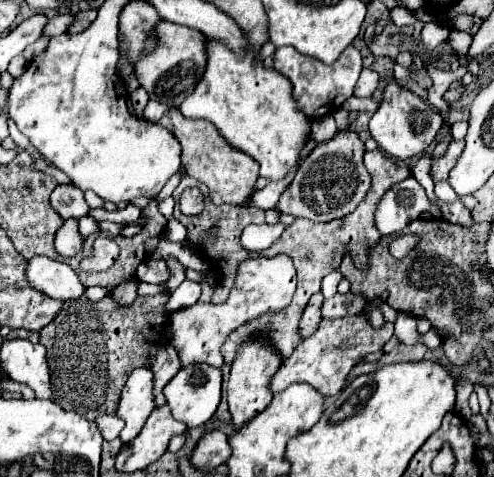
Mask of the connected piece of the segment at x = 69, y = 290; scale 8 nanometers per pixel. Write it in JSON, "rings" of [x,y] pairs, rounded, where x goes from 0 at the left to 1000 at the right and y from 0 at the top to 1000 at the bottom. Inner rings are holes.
{"rings":[[[71,535],[55,547],[51,581],[67,606],[123,631],[156,627],[172,610],[156,572],[140,556],[91,535]]]}

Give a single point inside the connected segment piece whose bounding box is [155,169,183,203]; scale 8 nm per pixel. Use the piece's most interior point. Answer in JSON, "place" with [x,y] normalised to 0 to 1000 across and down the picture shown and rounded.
{"place":[348,384]}

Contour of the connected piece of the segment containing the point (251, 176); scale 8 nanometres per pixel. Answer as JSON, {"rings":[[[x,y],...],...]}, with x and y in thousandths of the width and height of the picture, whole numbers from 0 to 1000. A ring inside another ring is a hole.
{"rings":[[[342,229],[326,249],[322,262],[342,270],[370,308],[370,350],[374,367],[407,379],[423,396],[423,413],[435,430],[468,426],[468,430],[496,430],[500,417],[512,409],[512,388],[524,371],[524,346],[492,317],[468,308],[423,254],[391,254],[370,245],[362,229]]]}

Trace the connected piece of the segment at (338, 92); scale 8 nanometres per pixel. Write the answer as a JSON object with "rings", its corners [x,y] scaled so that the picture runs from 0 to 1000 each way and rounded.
{"rings":[[[711,94],[690,111],[690,119],[674,136],[658,136],[638,119],[601,111],[597,99],[565,99],[553,115],[553,145],[569,157],[581,157],[581,166],[593,174],[593,203],[601,220],[617,241],[638,249],[658,241],[662,233],[670,237],[686,229],[715,199],[719,174],[731,153],[731,111]]]}

